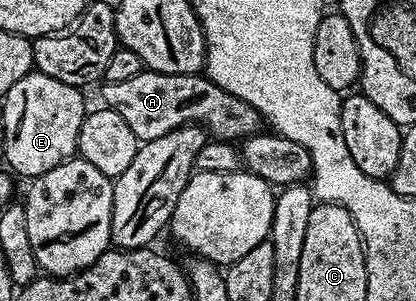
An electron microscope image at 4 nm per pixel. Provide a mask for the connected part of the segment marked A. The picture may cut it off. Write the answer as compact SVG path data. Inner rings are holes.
M144 69L129 81L104 82L102 87L102 102L125 120L140 141L165 137L165 133L188 125L202 125L208 136L219 141L242 141L261 131L261 113L254 102L230 95L199 73L170 75Z

